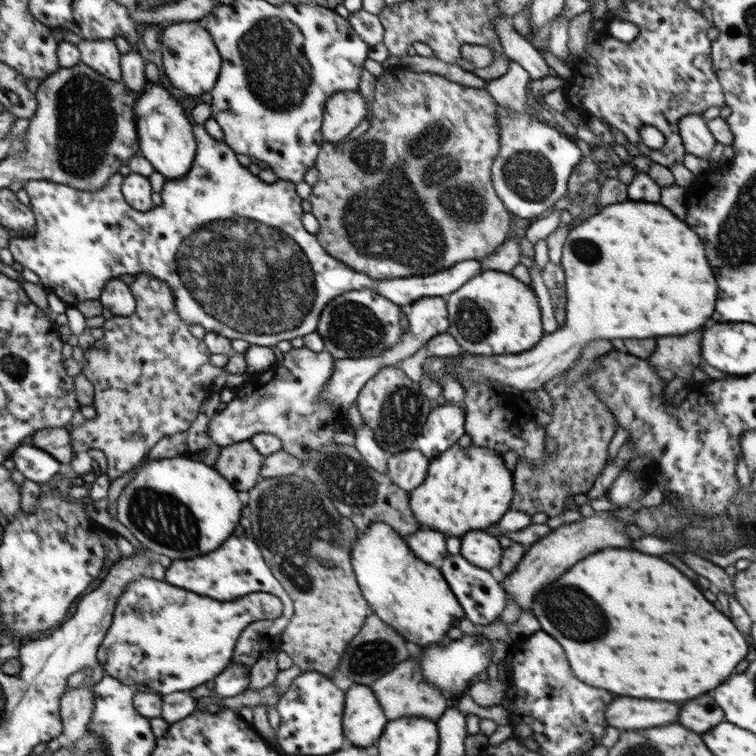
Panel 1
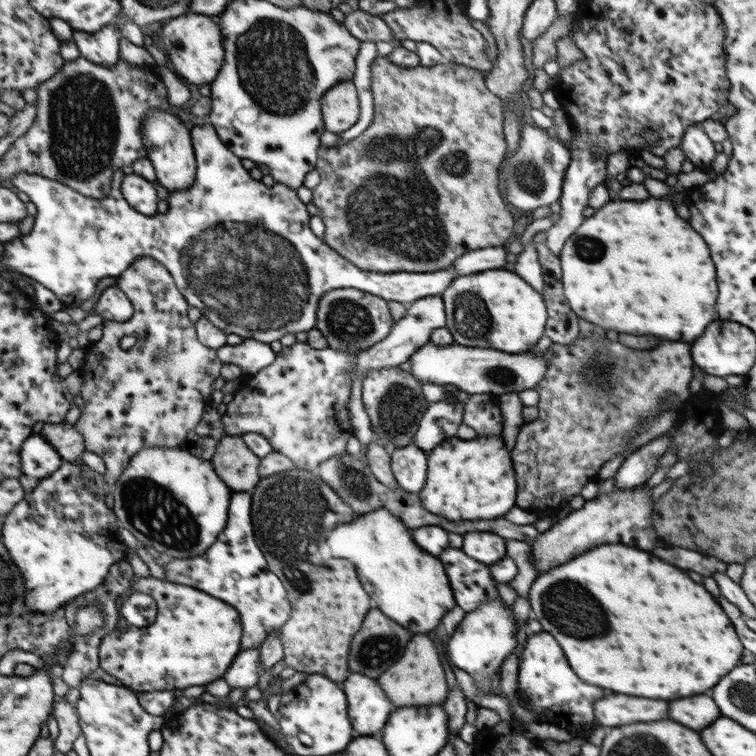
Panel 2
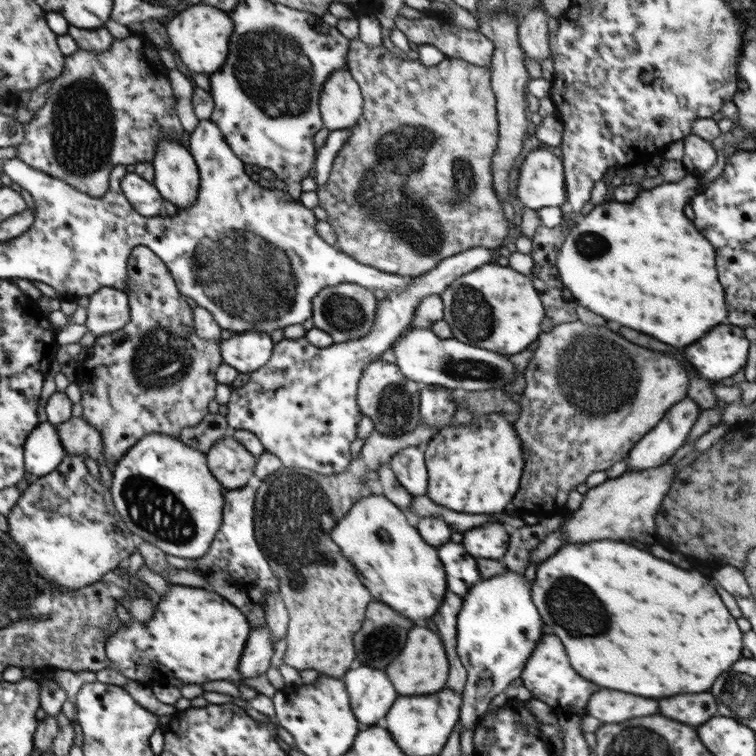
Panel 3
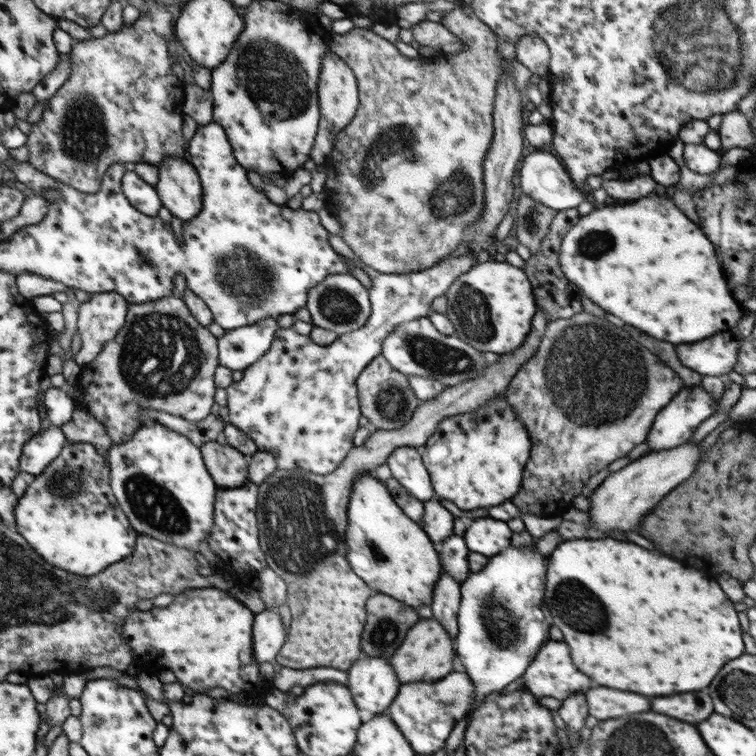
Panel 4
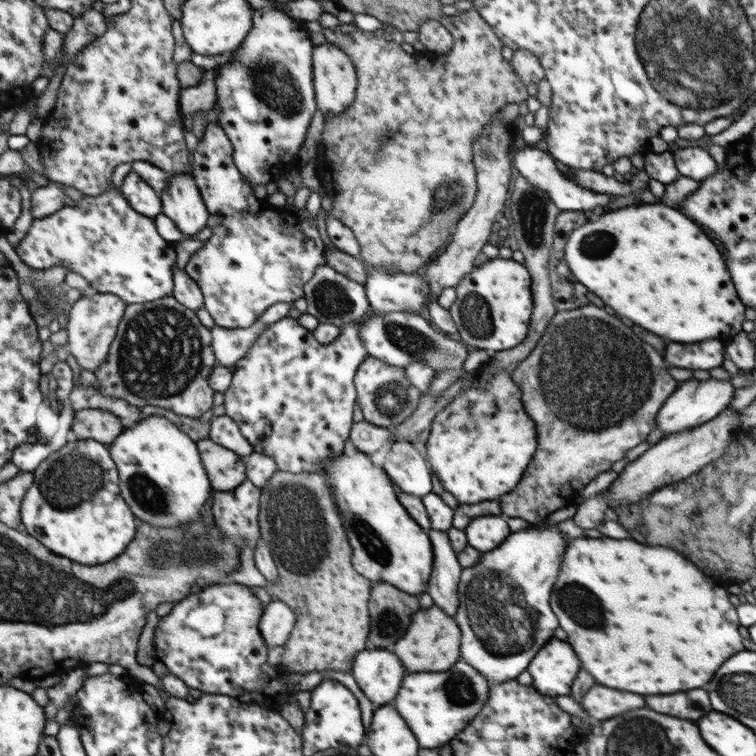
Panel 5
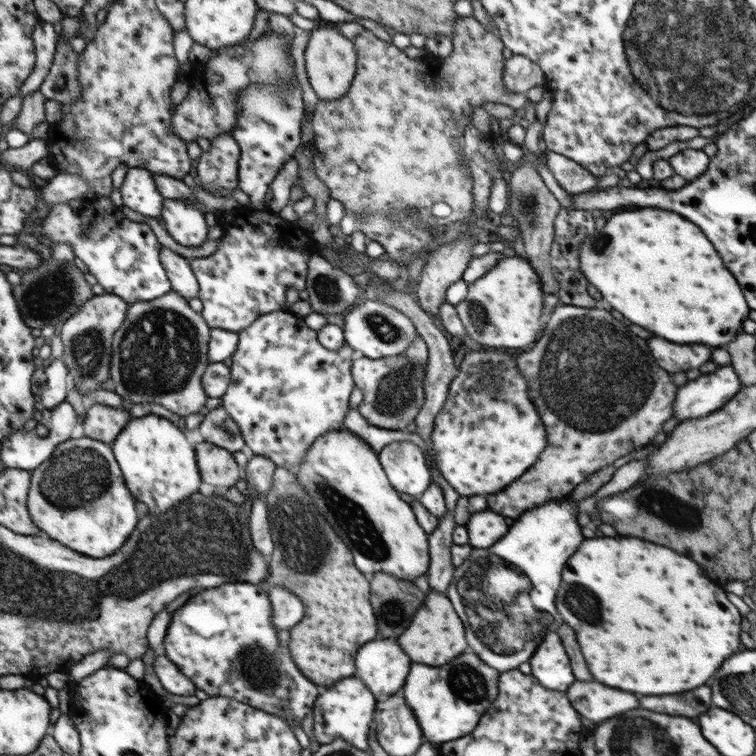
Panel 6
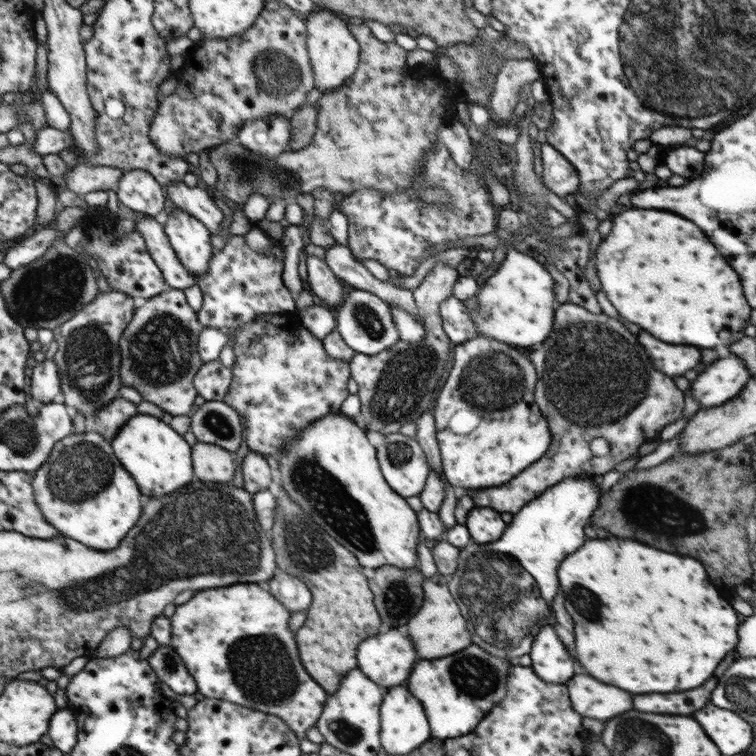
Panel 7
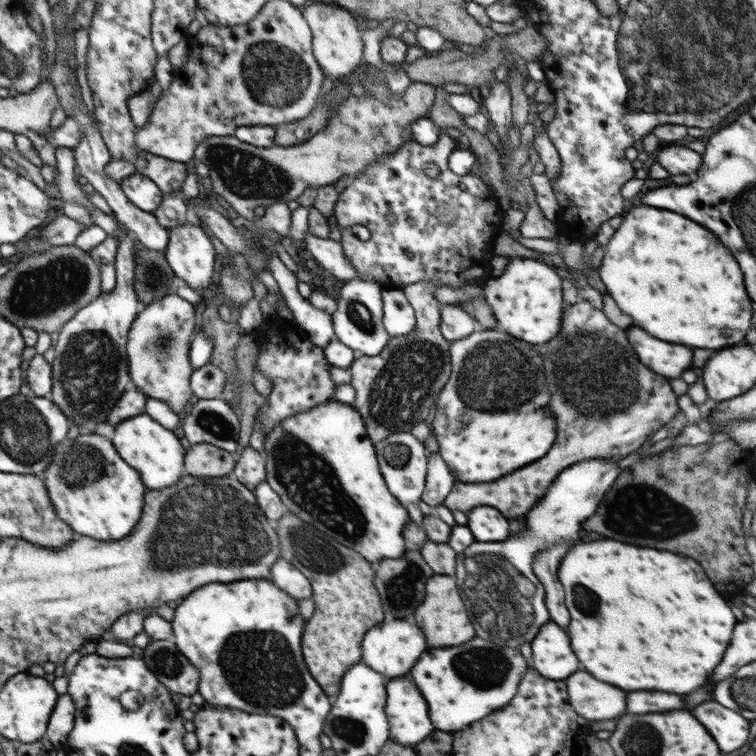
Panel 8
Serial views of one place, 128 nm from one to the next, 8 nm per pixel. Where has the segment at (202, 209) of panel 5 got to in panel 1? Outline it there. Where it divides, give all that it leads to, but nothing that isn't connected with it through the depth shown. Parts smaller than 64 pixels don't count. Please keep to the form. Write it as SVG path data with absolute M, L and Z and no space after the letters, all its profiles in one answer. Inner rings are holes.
M147 82L145 94L136 102L136 116L138 116L138 134L140 137L139 152L166 180L178 180L187 176L198 154L198 142L192 134L192 124L186 118L182 106L168 94L166 88L160 84Z

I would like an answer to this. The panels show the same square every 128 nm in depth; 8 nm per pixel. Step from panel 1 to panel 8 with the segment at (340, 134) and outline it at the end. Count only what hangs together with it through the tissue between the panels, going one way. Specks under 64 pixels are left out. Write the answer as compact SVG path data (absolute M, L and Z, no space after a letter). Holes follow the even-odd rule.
M313 3L302 7L302 13L312 31L312 52L326 76L343 77L351 74L364 61L362 29L352 12L338 4Z

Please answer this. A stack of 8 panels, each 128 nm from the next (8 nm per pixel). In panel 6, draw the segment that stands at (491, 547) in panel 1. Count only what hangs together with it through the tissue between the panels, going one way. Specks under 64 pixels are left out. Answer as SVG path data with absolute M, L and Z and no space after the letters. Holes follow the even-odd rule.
M490 510L472 514L472 518L466 523L466 528L468 528L469 544L476 548L488 548L508 532L504 516Z

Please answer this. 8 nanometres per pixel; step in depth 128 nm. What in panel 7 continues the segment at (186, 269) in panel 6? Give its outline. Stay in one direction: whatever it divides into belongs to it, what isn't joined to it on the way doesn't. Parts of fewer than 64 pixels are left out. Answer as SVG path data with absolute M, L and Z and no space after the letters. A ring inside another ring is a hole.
M146 217L146 219L136 220L134 227L140 236L143 237L147 248L150 250L151 256L155 259L155 263L159 265L159 268L163 271L163 277L173 289L184 290L197 283L197 279L192 276L192 274L182 266L182 262L178 260L178 256L176 256L176 252L174 252L174 248L170 245L167 235L165 234L163 221L153 217Z

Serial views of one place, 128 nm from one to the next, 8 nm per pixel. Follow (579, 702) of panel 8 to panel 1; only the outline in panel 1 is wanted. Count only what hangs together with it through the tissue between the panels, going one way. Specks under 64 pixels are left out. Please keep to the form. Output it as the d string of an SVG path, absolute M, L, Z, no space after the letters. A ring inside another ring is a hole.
M616 698L606 706L604 714L610 726L620 730L630 728L652 728L656 724L668 724L678 718L678 704L660 700L636 700L636 698Z

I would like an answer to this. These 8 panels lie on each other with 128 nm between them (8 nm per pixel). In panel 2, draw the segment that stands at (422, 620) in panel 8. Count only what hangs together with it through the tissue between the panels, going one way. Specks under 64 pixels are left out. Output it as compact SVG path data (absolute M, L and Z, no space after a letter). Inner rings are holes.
M415 634L407 643L402 658L378 678L380 687L386 691L386 696L393 702L395 709L406 706L435 706L442 704L447 698L448 682L446 672L448 667L440 660L431 634Z

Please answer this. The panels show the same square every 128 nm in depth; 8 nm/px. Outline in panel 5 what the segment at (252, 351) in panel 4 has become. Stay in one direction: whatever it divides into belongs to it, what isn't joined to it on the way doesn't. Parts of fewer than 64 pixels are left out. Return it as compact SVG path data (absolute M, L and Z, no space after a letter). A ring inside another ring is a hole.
M278 302L268 308L255 323L248 328L212 328L212 348L216 354L217 362L226 367L234 366L238 359L244 357L250 345L258 339L258 333L281 318L287 316L292 308L292 303Z

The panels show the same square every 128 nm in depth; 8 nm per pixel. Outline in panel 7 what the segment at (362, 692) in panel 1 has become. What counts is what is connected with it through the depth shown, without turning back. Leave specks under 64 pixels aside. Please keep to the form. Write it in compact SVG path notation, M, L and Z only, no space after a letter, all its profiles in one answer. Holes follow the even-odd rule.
M405 629L388 630L384 634L376 634L368 640L364 640L358 648L358 668L364 672L370 680L379 684L383 690L407 682L408 676L412 672L413 666L418 661L416 648ZM404 632L404 634L402 634ZM376 650L376 652L374 652Z

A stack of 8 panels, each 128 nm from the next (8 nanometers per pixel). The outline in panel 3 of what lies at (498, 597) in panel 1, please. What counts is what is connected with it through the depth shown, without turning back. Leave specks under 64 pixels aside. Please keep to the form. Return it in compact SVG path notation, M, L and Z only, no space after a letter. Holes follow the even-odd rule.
M446 542L437 548L438 556L444 565L447 589L463 598L468 590L482 578L478 573L475 558L472 558L462 544Z

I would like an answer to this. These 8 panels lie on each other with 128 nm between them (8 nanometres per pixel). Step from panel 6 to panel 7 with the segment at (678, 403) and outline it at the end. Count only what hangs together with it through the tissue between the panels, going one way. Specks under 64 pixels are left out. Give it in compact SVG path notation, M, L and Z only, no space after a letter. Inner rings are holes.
M730 353L728 357L718 358L710 366L707 365L696 381L691 382L690 390L698 400L700 408L713 407L738 396L750 380L746 361Z

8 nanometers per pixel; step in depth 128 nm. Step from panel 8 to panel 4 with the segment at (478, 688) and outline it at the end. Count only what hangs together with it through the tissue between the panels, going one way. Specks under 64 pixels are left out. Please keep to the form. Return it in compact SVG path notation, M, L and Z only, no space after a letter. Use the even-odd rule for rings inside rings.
M454 669L436 681L412 681L400 685L395 702L388 714L416 754L430 755L444 749L456 722L468 717L473 710L476 691L465 670Z

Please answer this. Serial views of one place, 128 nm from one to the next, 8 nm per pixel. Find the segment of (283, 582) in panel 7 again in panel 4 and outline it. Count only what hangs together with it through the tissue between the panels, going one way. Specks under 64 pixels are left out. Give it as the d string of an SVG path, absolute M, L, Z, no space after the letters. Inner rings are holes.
M265 610L260 614L255 614L253 631L254 659L258 663L258 668L262 662L272 662L275 664L276 655L285 644L286 630L284 622L279 612Z

